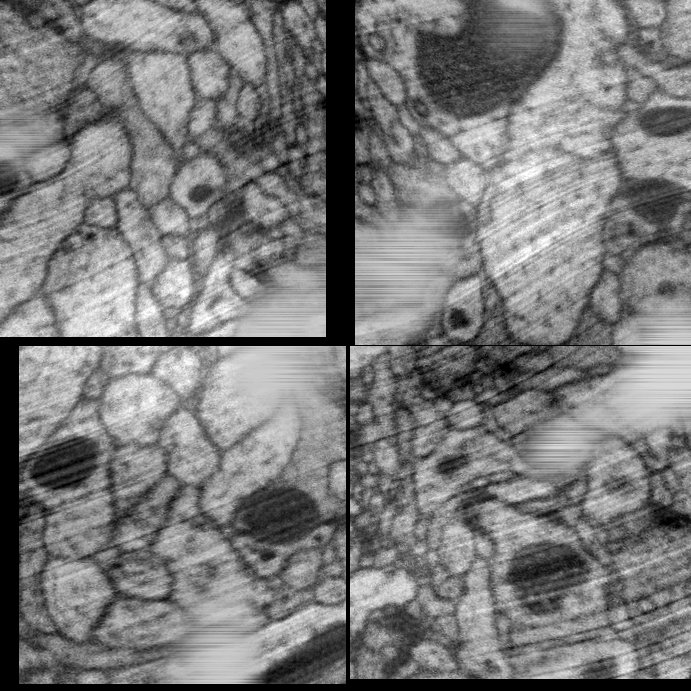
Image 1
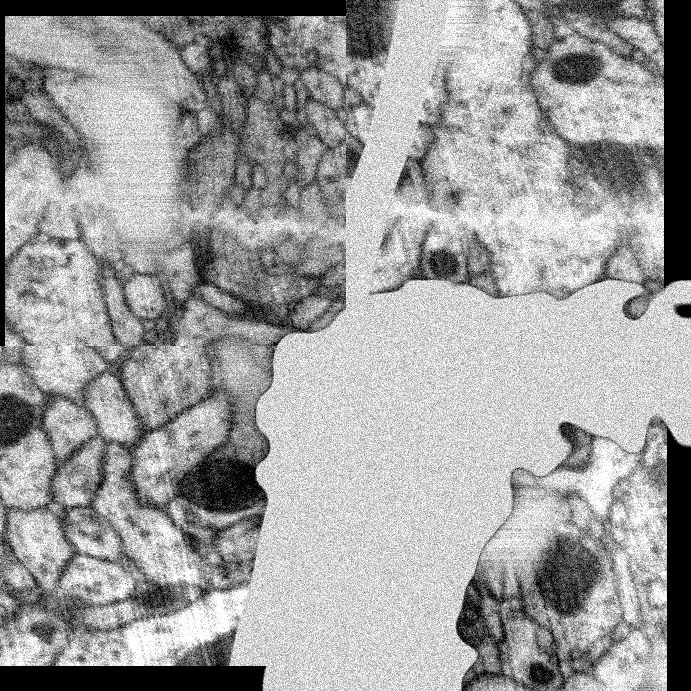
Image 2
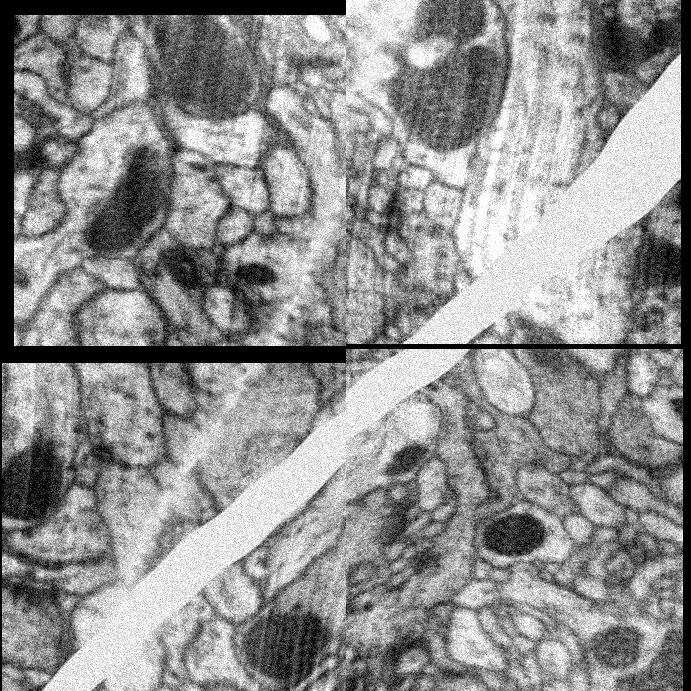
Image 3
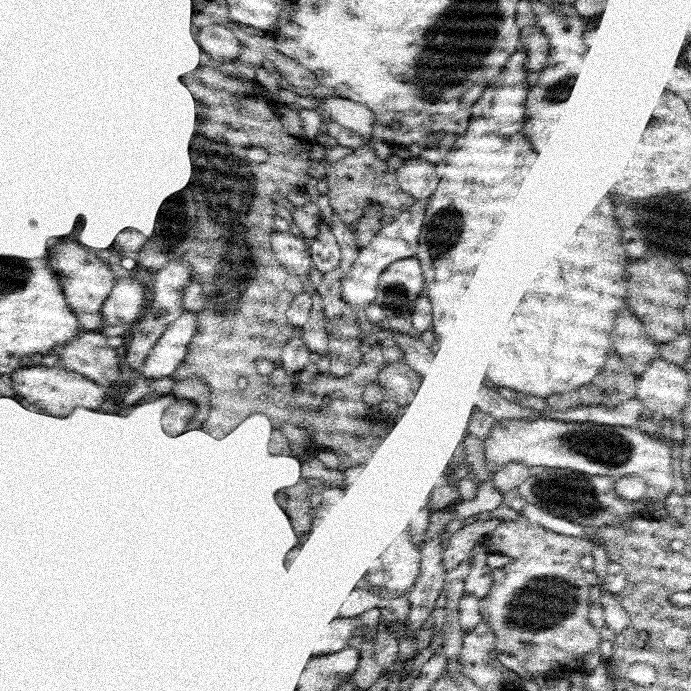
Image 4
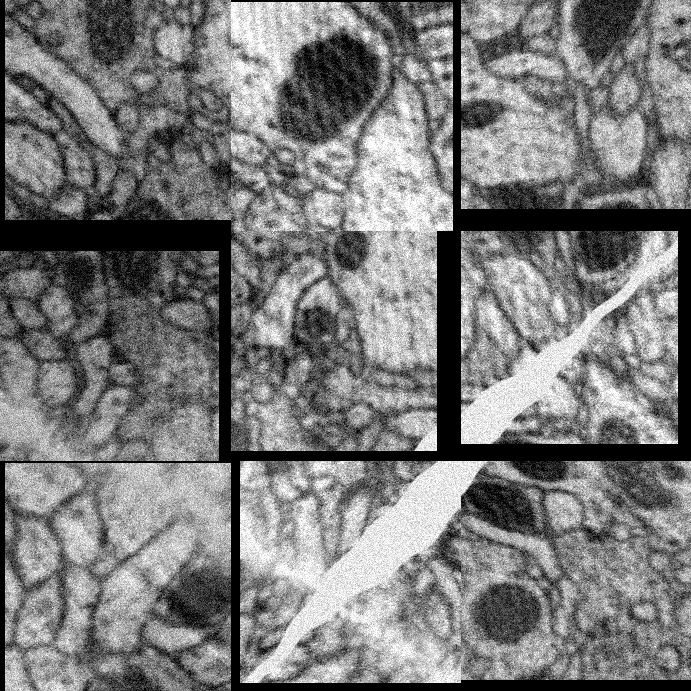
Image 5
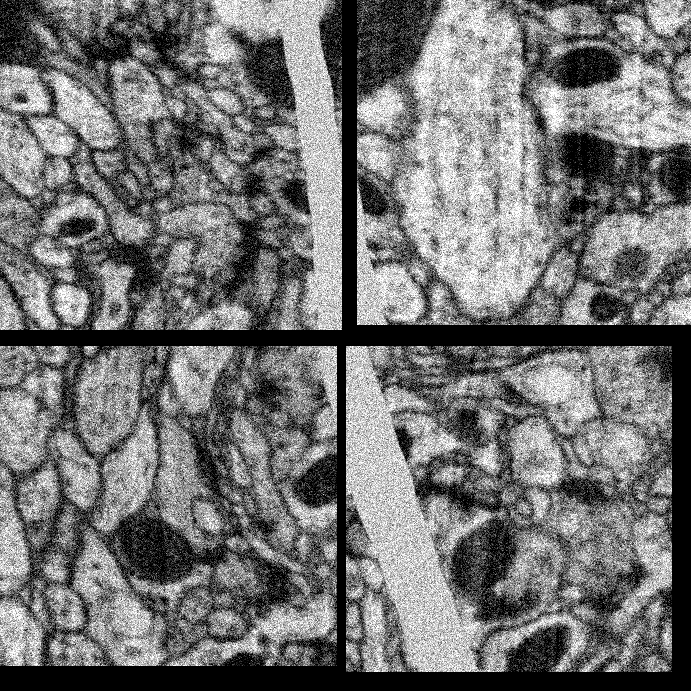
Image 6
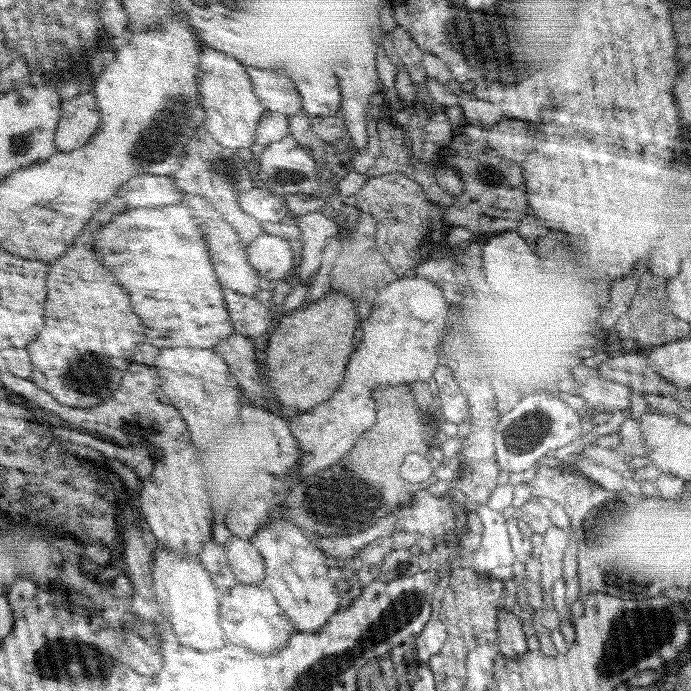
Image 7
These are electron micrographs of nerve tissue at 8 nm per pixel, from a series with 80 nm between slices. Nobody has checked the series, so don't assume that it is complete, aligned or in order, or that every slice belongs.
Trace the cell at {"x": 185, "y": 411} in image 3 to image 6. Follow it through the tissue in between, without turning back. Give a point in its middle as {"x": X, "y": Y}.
{"x": 29, "y": 285}

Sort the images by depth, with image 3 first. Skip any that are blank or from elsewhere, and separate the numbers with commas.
3, 7, 6, 1, 2, 5, 4

